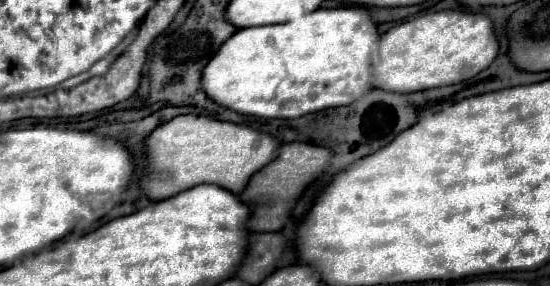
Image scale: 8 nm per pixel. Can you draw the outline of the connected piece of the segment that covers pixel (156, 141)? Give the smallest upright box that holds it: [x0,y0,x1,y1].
[143,114,283,200]

